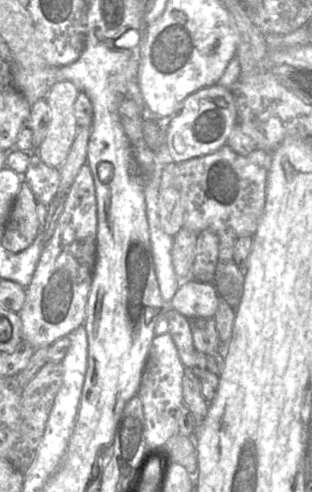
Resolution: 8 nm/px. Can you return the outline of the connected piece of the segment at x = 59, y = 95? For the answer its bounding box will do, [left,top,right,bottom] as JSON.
[36,80,80,168]

